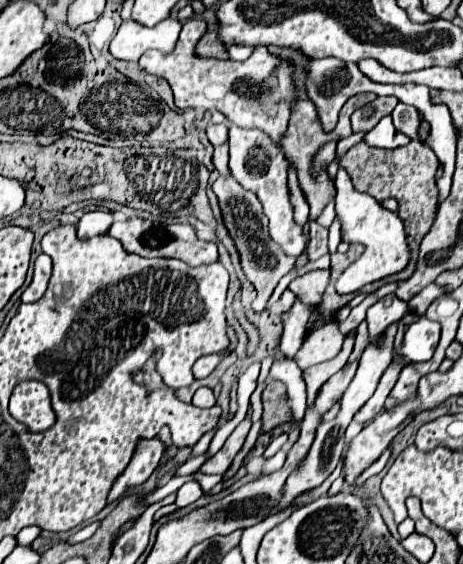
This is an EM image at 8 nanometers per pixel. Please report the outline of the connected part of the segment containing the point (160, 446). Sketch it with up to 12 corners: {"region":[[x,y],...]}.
{"region":[[142,438],[124,474],[108,494],[108,504],[140,486],[156,470],[166,446]]}

